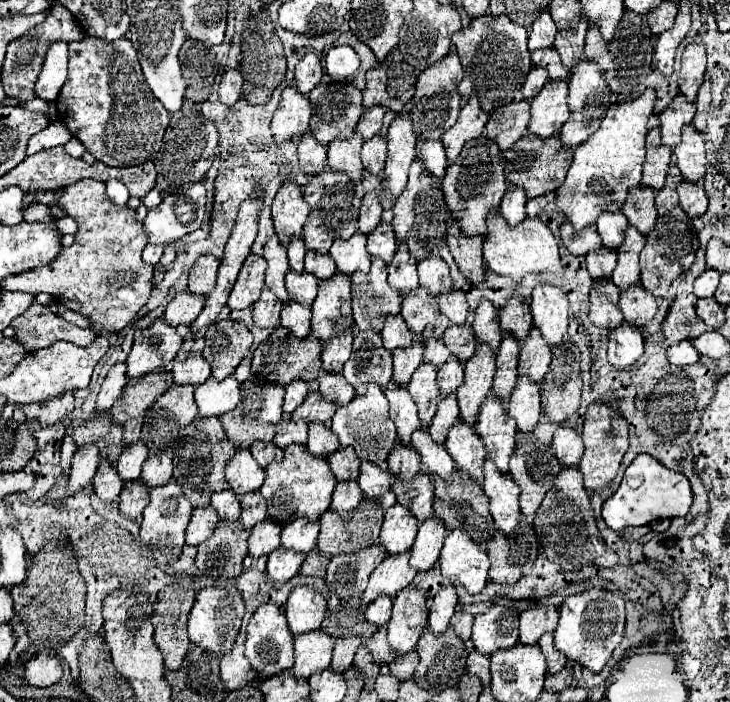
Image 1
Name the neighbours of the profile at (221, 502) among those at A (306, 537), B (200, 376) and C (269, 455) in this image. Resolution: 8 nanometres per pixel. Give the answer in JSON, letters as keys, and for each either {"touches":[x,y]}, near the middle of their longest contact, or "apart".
{"A":"apart","B":"apart","C":"apart"}

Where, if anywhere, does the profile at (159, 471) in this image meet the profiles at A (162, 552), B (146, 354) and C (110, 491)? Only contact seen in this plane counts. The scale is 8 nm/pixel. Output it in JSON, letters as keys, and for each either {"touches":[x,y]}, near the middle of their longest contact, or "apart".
{"A":{"touches":[159,486]},"B":"apart","C":"apart"}

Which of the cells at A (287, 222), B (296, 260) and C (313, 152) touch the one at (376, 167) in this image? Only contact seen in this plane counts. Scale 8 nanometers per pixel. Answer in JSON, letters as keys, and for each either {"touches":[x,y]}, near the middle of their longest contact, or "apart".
{"A":"apart","B":"apart","C":"apart"}

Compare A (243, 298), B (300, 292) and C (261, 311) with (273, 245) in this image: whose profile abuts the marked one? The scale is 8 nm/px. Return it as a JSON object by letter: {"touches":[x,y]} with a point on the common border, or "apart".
{"A":{"touches":[265,270]},"B":{"touches":[285,284]},"C":{"touches":[274,294]}}

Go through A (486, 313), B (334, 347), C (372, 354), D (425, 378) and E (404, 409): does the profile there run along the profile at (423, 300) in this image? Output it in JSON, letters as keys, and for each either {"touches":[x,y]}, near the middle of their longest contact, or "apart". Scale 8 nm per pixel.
{"A":"apart","B":"apart","C":"apart","D":"apart","E":"apart"}

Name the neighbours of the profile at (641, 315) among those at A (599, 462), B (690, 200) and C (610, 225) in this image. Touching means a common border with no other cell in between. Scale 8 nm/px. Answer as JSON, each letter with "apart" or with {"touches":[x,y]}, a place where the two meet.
{"A":"apart","B":"apart","C":"apart"}

